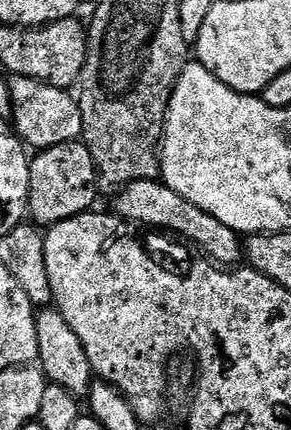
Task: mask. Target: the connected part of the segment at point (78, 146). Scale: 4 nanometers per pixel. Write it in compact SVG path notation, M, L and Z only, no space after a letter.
M78 139L59 143L50 149L40 150L29 162L29 212L38 226L48 227L63 223L63 219L71 219L80 213L88 213L99 198L99 186L97 183L97 164L91 159L91 151L85 146L84 141Z

